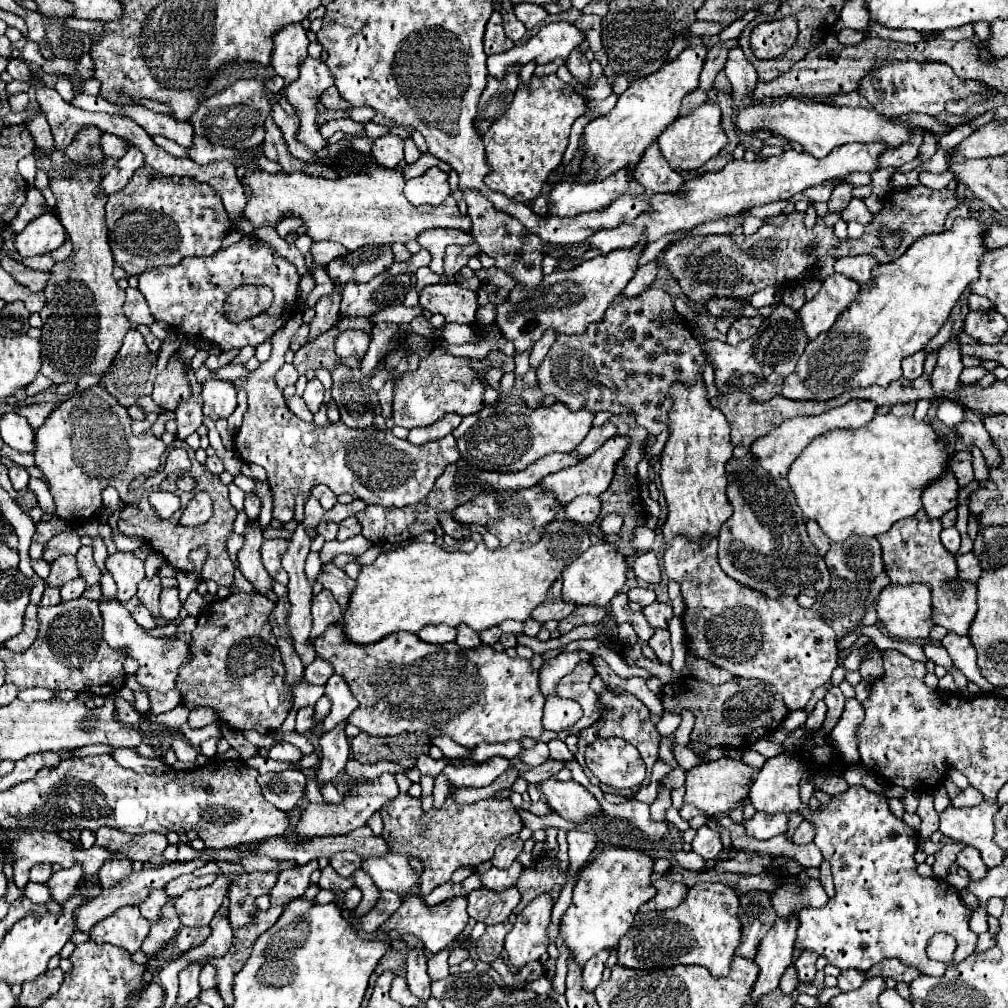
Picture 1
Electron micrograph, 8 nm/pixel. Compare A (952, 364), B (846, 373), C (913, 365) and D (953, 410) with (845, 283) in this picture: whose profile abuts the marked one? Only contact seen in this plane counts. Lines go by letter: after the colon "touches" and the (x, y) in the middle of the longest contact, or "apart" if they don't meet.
A: apart
B: touches (837, 316)
C: apart
D: apart

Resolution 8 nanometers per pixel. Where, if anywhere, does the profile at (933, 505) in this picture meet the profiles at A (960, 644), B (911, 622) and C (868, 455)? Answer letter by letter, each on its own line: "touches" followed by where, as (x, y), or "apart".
A: apart
B: apart
C: touches (929, 486)

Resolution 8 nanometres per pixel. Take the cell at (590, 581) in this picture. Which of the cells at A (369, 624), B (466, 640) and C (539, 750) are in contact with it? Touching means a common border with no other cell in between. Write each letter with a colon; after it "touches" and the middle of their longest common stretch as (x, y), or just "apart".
A: touches (575, 559)
B: apart
C: apart

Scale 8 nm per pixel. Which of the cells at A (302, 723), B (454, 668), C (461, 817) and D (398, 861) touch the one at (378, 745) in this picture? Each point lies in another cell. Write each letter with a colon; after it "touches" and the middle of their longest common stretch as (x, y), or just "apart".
A: apart
B: touches (397, 734)
C: apart
D: apart

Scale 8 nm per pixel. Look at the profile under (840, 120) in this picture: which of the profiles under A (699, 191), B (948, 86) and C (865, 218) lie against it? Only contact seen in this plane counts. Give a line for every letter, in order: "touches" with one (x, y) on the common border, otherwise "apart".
A: touches (842, 145)
B: touches (881, 114)
C: apart

